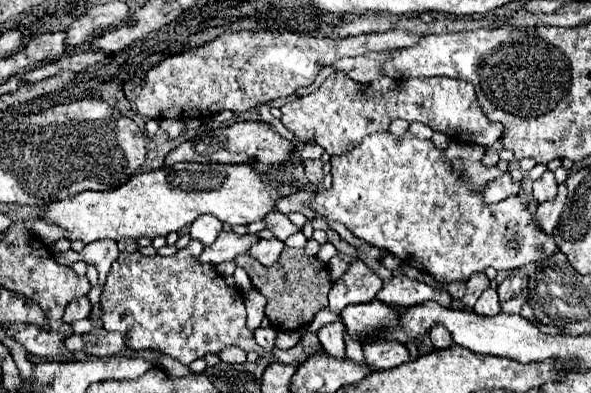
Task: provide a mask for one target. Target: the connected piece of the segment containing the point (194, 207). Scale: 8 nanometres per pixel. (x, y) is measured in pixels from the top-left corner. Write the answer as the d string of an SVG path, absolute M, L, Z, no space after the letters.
M176 163L174 169L158 169L158 171L146 171L134 175L128 183L120 185L118 189L110 191L82 191L80 195L68 197L64 201L54 201L48 209L44 219L52 221L68 231L70 241L84 241L92 243L98 239L112 239L120 241L122 237L140 239L156 235L168 235L170 231L180 231L186 225L192 225L194 219L198 219L204 213L210 213L218 217L220 221L226 221L230 225L248 225L254 221L262 221L268 213L276 211L276 201L284 197L280 193L282 183L268 179L268 175L258 173L250 165L220 165L220 163Z

